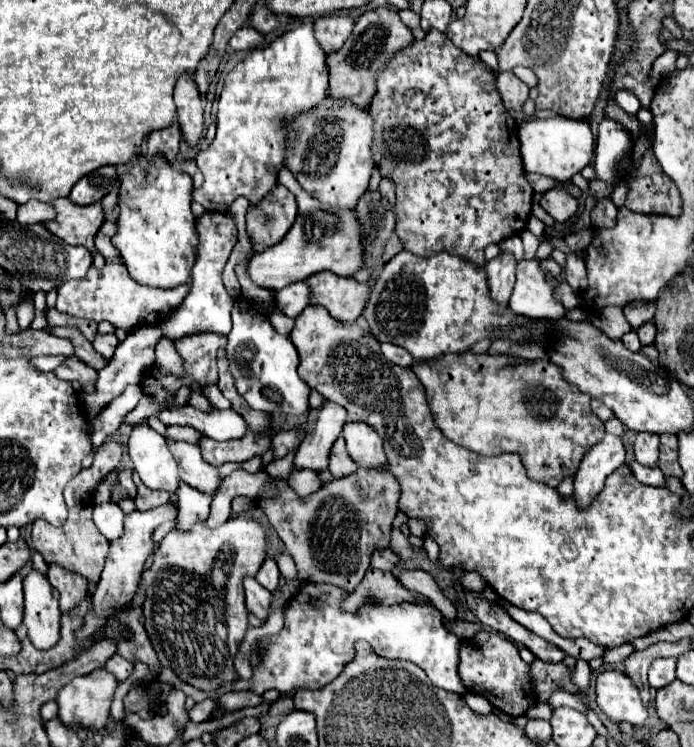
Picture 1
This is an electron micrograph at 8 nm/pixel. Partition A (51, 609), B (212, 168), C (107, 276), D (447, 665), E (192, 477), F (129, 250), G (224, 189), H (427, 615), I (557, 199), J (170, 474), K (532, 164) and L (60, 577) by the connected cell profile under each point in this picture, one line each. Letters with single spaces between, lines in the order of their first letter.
A
B G
C
D H
E
F
I
J
K
L

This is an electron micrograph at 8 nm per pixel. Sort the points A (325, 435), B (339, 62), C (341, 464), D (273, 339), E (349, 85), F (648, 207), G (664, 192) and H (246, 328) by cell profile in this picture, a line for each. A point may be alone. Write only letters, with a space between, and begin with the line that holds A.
A
B E
C
D H
F G

